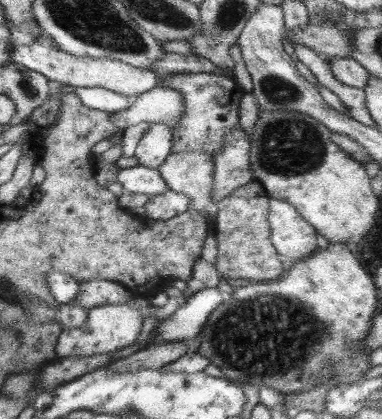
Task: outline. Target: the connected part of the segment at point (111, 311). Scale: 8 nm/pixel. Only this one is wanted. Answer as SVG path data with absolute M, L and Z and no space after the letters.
M132 300L126 303L106 304L90 308L87 310L86 323L82 327L61 330L57 337L55 356L68 358L114 354L120 348L132 346L137 341L142 323L143 315Z

